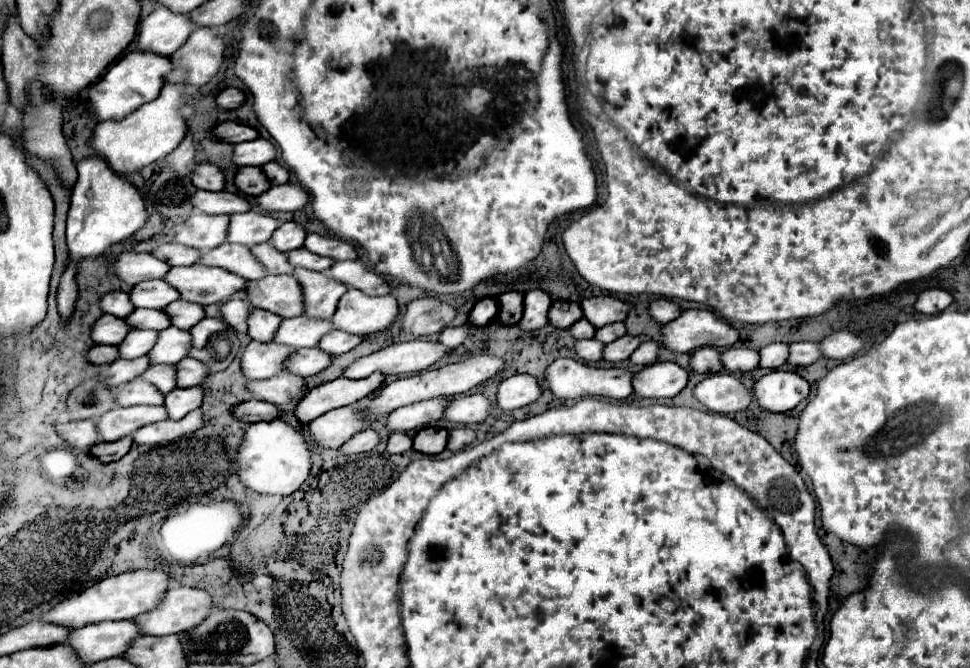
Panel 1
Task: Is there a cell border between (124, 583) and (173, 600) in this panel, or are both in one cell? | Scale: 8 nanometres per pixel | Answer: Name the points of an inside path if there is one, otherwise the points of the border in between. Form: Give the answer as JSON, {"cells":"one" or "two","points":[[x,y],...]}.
{"cells":"two","points":[[133,619],[135,616],[143,614],[143,612],[153,611],[153,608],[160,604],[165,592],[168,592],[172,585]]}

